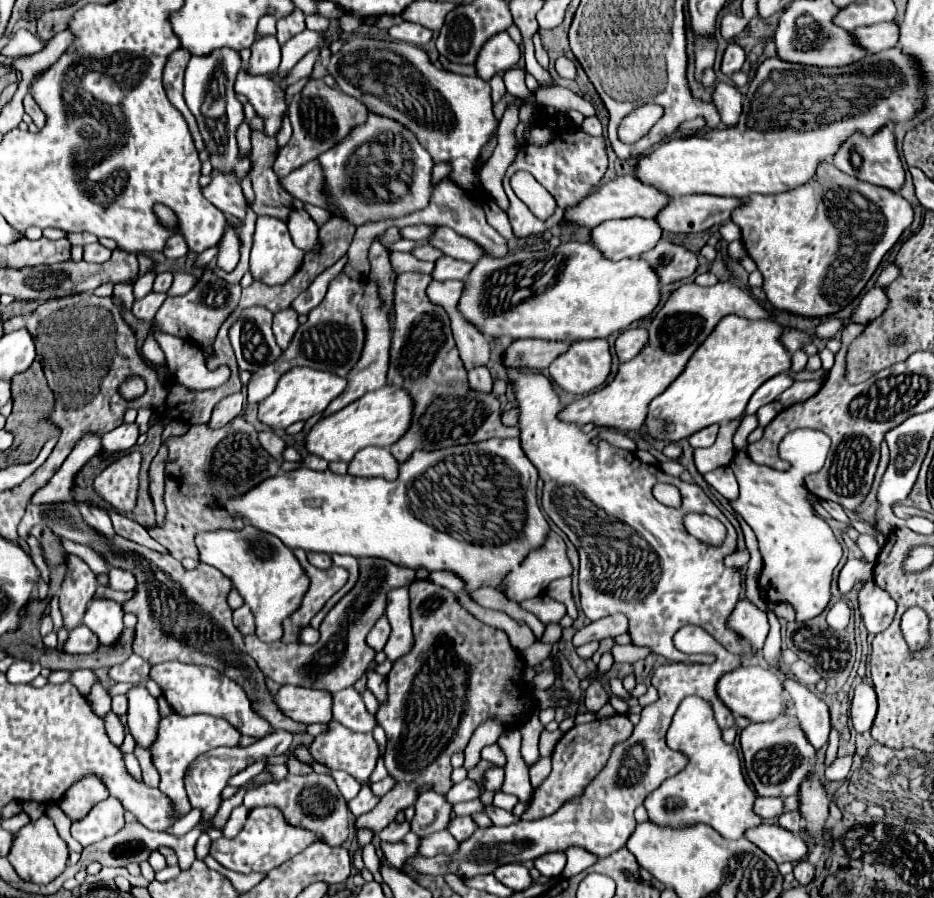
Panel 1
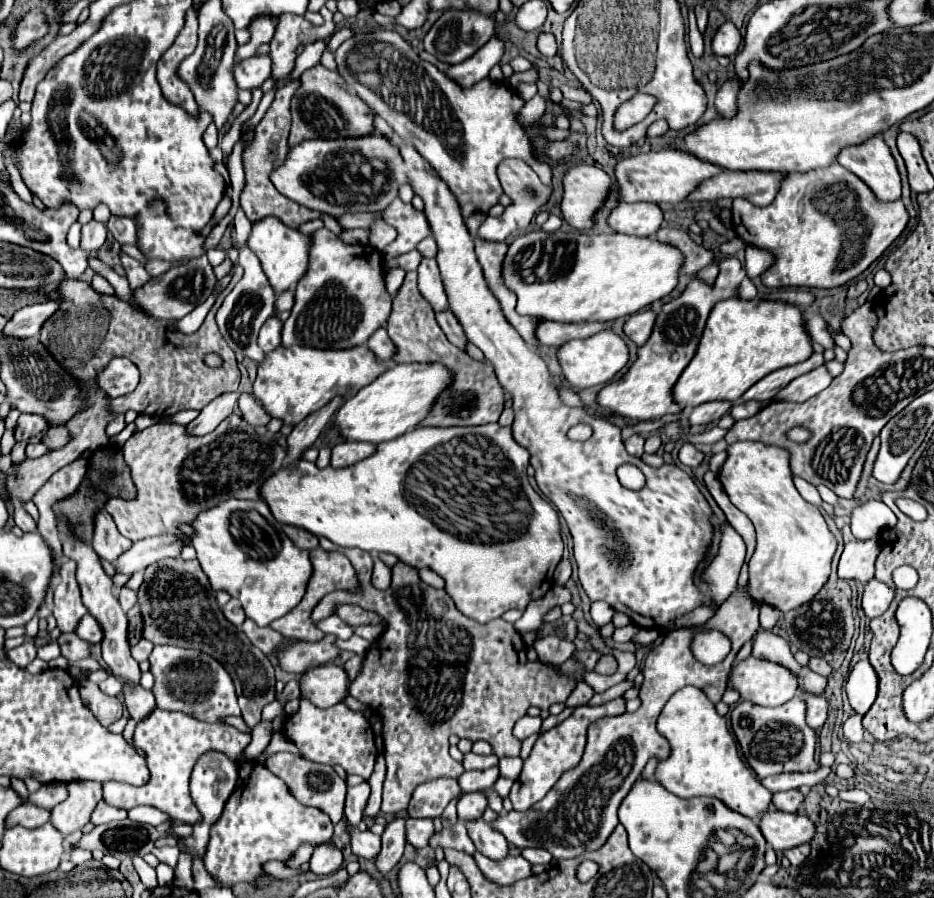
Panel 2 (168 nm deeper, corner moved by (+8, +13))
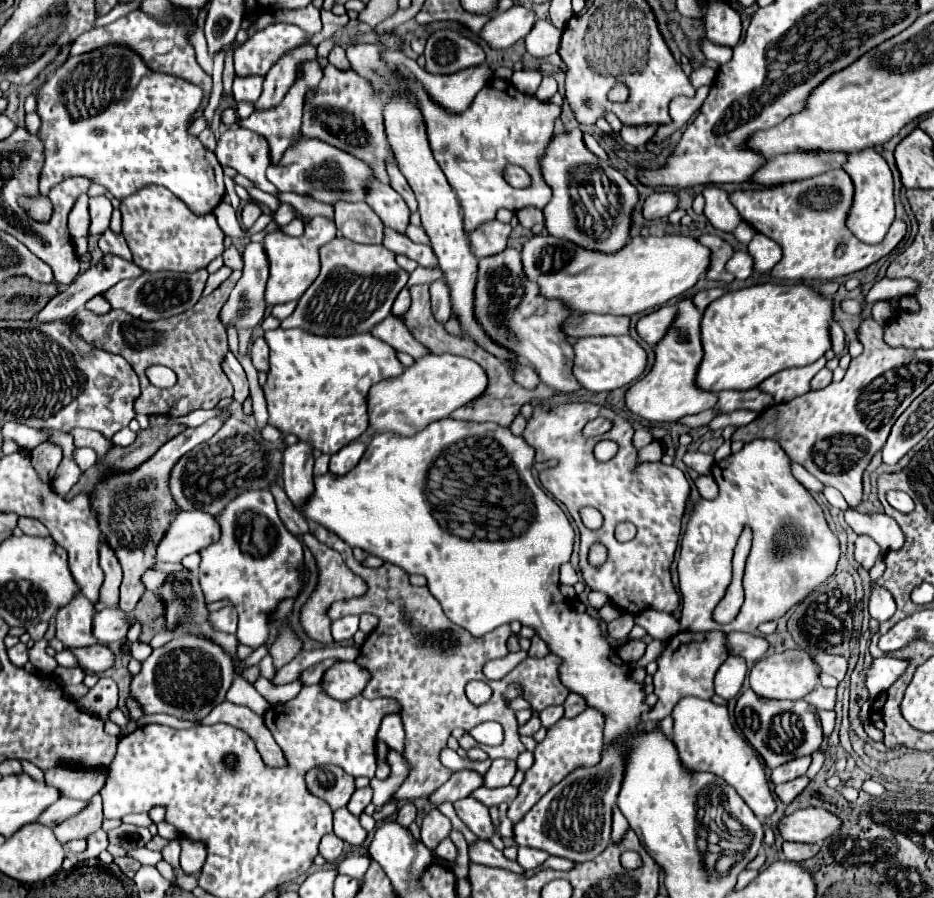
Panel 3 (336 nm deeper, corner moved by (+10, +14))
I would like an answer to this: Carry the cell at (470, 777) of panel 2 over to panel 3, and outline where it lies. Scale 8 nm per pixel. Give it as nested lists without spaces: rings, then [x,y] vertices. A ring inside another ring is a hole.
[[[494,760],[490,770],[484,774],[484,786],[496,788],[496,786],[508,786],[516,774],[516,762],[514,760]]]

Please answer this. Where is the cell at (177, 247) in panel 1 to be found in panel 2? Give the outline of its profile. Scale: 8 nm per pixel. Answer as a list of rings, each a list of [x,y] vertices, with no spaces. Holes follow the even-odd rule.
[[[160,207],[154,211],[144,211],[140,221],[144,223],[138,229],[140,251],[148,259],[192,259],[202,253],[204,239],[198,237],[194,231],[180,227],[168,215],[162,213]]]

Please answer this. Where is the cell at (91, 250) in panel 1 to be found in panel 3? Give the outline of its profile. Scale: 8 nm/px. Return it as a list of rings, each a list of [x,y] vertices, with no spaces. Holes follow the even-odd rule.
[[[98,196],[98,198],[90,198],[90,216],[92,216],[92,224],[90,224],[90,234],[102,234],[104,230],[108,230],[110,226],[110,214],[112,214],[112,204],[106,196]]]

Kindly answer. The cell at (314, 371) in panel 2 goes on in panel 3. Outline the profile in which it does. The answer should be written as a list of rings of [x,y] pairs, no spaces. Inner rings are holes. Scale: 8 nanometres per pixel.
[[[276,328],[264,332],[264,340],[270,348],[270,372],[264,384],[264,396],[270,412],[268,424],[278,428],[282,434],[298,436],[302,442],[308,442],[312,448],[330,456],[348,446],[350,442],[358,440],[368,430],[368,390],[374,384],[388,378],[396,378],[404,372],[404,366],[396,358],[396,350],[386,342],[374,338],[370,332],[336,338],[308,334],[300,328]]]

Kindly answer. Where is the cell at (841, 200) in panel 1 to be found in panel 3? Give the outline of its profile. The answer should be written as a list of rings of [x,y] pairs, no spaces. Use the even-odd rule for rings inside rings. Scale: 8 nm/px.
[[[840,168],[832,172],[824,172],[820,176],[786,182],[780,186],[758,188],[758,190],[736,190],[730,194],[730,202],[740,212],[742,220],[746,220],[752,228],[772,238],[782,246],[781,261],[770,270],[770,274],[778,280],[836,280],[840,276],[862,270],[882,256],[890,254],[898,242],[906,234],[906,224],[894,220],[888,236],[880,244],[864,244],[860,242],[844,224],[848,210],[852,206],[852,180]]]

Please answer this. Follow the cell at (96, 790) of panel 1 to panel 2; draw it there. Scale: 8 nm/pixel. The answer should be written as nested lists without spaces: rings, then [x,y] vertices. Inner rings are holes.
[[[76,781],[74,787],[68,787],[70,795],[66,801],[58,803],[50,811],[50,823],[62,833],[82,829],[90,821],[90,813],[96,803],[102,799],[102,783],[98,781]]]

